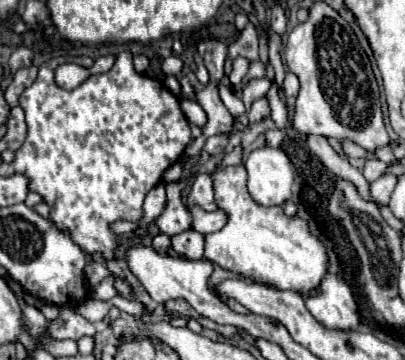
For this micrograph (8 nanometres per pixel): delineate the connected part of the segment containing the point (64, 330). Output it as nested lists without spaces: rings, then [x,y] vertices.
[[[60,308],[58,320],[50,322],[48,328],[52,328],[52,336],[56,336],[56,340],[66,340],[66,338],[80,340],[82,336],[96,334],[96,326],[90,324],[88,320],[84,320],[72,308]]]

